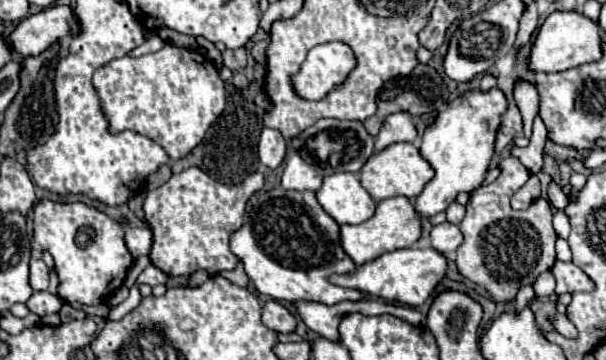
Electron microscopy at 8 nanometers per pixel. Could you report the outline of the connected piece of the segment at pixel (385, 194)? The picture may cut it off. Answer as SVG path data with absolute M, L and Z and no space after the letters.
M397 142L387 146L381 152L371 154L371 158L367 158L367 162L363 164L363 168L359 170L359 180L363 184L363 188L369 192L369 196L379 202L391 196L407 196L409 200L413 200L415 196L421 194L423 186L433 178L433 168L429 166L429 162L419 154L415 144L409 142Z

